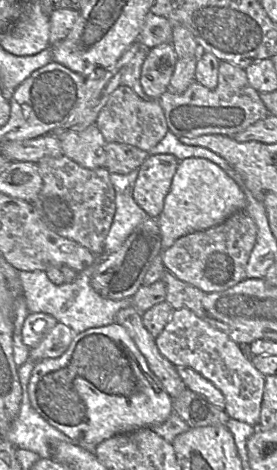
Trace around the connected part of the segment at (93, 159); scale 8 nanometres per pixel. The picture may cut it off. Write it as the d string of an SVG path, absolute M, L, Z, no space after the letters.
M96 124L90 125L87 128L80 131L52 131L52 132L58 132L59 136L57 138L61 143L63 154L72 159L73 161L77 162L79 165L89 169L95 169L105 166L106 154L104 147L106 145L106 141L102 133L100 132L99 128L96 126Z

